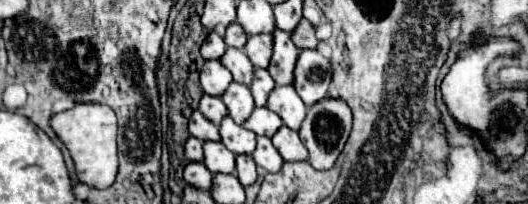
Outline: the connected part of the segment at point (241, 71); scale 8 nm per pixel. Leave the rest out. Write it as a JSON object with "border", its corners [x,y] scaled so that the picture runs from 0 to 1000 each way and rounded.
{"border":[[[428,235],[428,255],[417,284],[417,304],[439,353],[439,373],[443,373],[447,402],[473,422],[477,373],[481,373],[481,324],[470,294],[470,275],[466,275],[462,245],[455,245],[455,235]]]}

